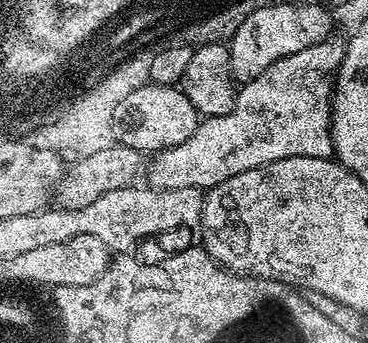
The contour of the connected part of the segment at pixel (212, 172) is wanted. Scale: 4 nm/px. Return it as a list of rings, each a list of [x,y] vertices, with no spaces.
[[[331,36],[312,44],[312,48],[304,48],[304,52],[292,52],[292,56],[276,60],[276,64],[249,79],[243,85],[246,87],[235,93],[232,112],[215,118],[203,117],[196,132],[192,132],[184,144],[176,144],[170,150],[160,150],[153,155],[144,170],[145,181],[156,190],[196,188],[205,192],[232,176],[240,176],[240,172],[248,172],[248,168],[260,168],[276,160],[288,160],[292,156],[334,158],[330,100],[334,97],[334,78],[338,75],[345,51],[346,42]]]

